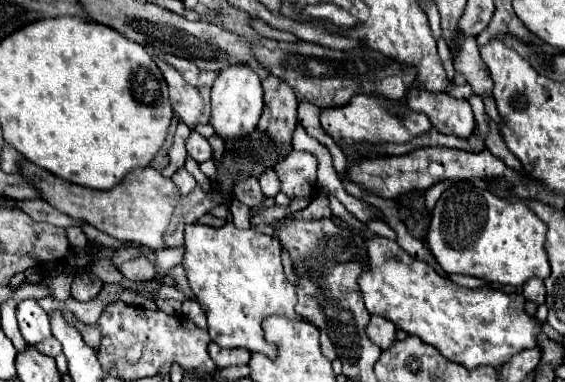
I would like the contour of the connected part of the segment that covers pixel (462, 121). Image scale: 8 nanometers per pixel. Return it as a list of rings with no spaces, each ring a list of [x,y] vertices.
[[[411,86],[407,90],[405,100],[411,110],[423,112],[431,120],[433,128],[437,128],[441,134],[467,138],[473,132],[475,118],[467,100],[459,100],[443,92],[427,92],[425,88],[417,86]]]

